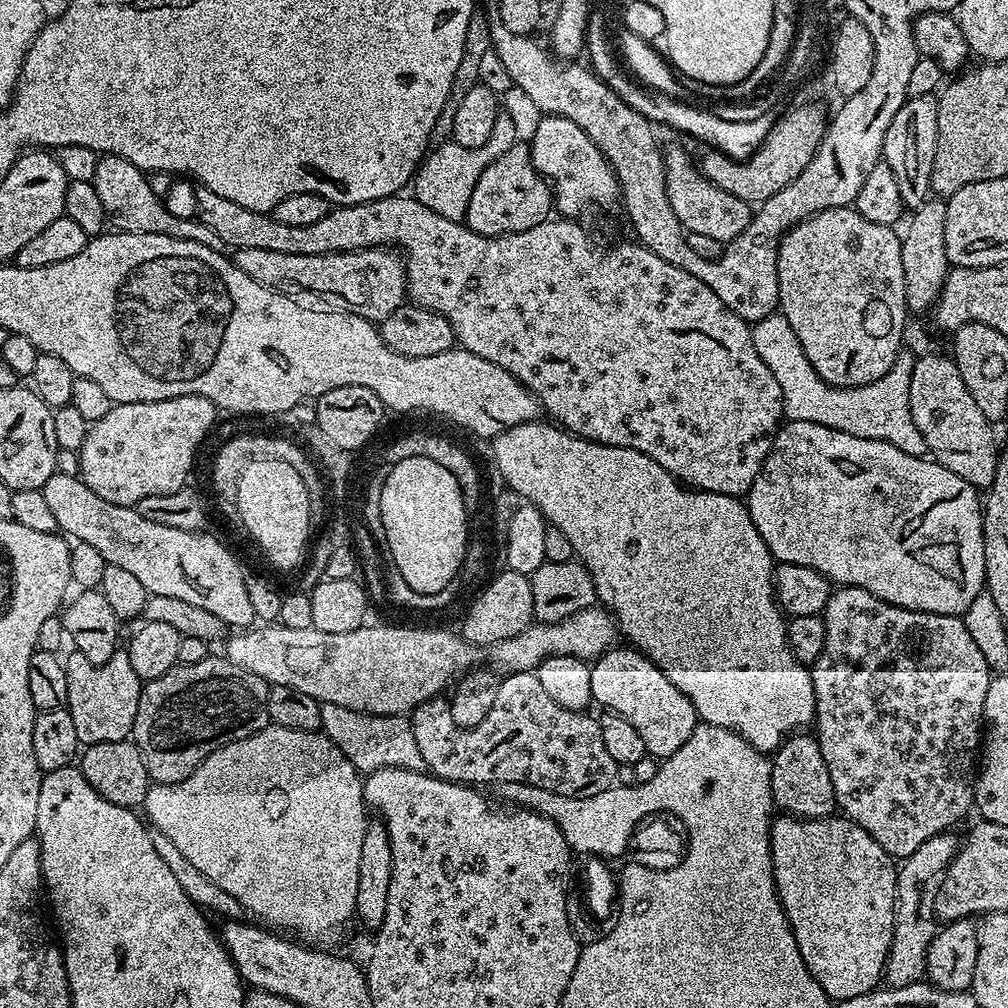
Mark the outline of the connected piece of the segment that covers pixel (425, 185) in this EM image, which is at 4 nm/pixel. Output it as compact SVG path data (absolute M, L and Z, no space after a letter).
M502 112L495 119L490 138L480 148L464 147L453 140L443 141L433 147L426 155L413 177L412 194L424 206L430 207L436 214L441 214L451 221L462 222L469 208L473 188L481 177L482 170L492 161L510 150L517 143L516 124L508 112Z

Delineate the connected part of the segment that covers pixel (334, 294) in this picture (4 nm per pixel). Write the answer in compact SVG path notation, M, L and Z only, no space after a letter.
M391 247L359 248L353 252L331 252L330 254L277 254L274 250L246 250L237 248L234 263L242 274L250 274L254 282L270 290L280 292L286 298L305 306L315 306L320 310L349 312L362 318L379 322L385 320L394 310L398 310L406 300L408 275L404 272L404 258Z

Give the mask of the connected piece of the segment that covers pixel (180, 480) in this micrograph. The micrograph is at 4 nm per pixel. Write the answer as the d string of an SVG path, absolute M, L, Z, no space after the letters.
M179 396L158 402L113 404L110 414L91 421L89 428L92 429L83 433L78 451L78 475L86 486L90 486L90 490L106 498L106 502L114 502L127 508L142 502L142 498L150 498L150 494L174 494L189 483L188 475L192 472L196 451L199 450L200 443L207 438L216 415L216 405L201 396Z

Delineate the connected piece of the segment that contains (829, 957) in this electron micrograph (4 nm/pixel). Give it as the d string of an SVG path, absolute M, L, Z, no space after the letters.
M780 814L770 824L770 866L774 870L774 882L776 883L776 895L782 907L784 907L784 919L792 928L792 940L798 942L800 962L806 966L806 970L822 986L825 997L829 1001L839 1002L846 998L858 998L858 994L866 994L873 991L881 983L886 966L886 958L890 950L890 942L894 934L894 890L896 889L897 865L893 857L889 856L874 838L862 826L858 826L843 814L823 816L817 820L806 820L787 814Z

